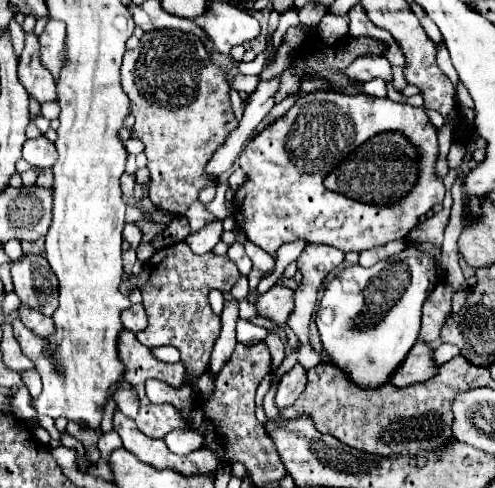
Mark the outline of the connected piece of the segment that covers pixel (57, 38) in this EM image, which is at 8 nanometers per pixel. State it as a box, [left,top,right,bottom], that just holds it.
[40,20,66,78]

